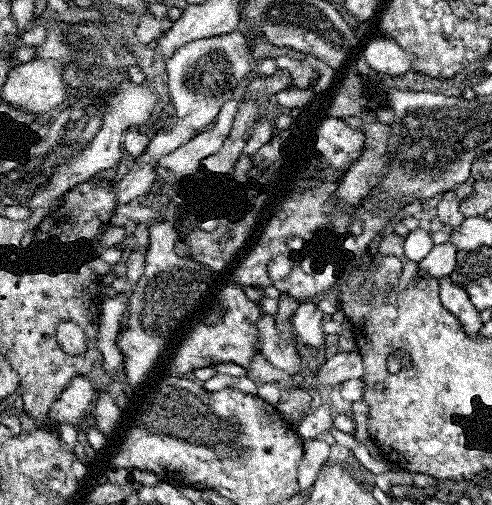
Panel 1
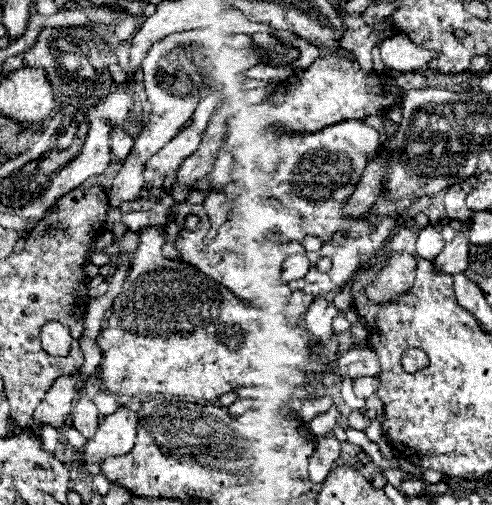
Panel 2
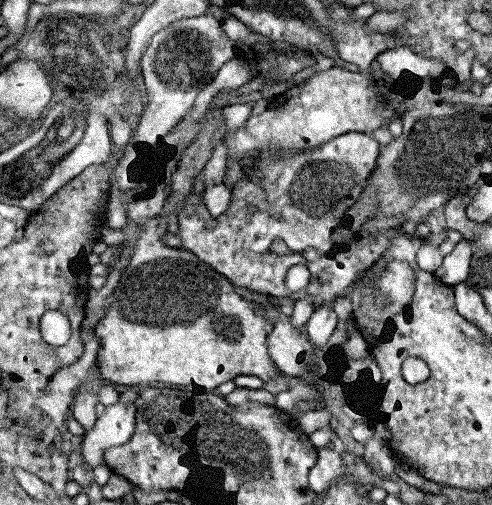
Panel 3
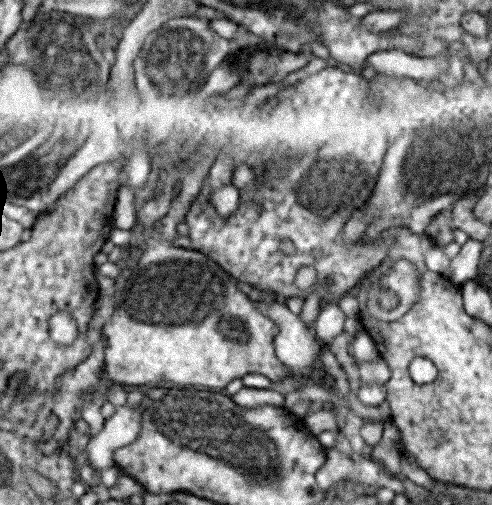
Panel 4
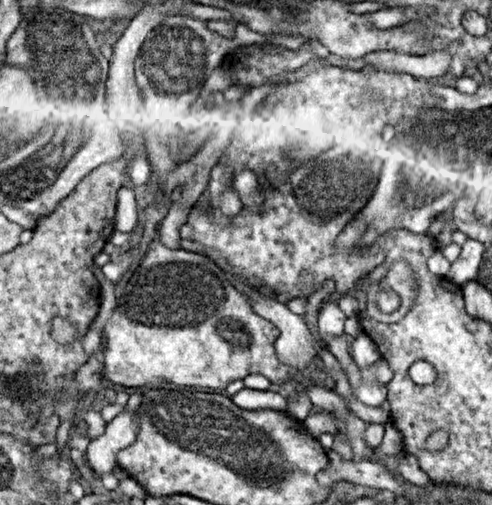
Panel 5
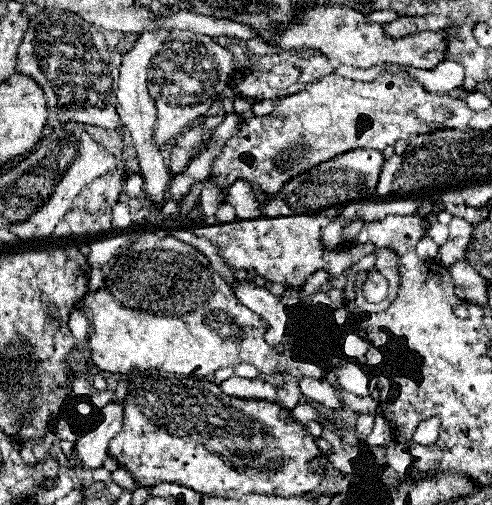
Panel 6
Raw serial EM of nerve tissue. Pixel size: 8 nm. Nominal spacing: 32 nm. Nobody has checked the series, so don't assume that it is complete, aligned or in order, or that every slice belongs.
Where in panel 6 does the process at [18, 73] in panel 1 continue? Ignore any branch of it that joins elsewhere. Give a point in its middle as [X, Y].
[16, 116]

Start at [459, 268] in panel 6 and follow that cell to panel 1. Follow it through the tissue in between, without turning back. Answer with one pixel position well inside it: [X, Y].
[454, 298]

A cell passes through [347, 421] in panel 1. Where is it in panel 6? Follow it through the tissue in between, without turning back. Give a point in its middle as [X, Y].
[364, 425]

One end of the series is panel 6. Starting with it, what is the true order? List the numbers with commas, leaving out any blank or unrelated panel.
6, 5, 4, 3, 2, 1

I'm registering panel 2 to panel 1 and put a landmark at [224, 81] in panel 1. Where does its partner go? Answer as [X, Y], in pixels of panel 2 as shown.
[200, 76]

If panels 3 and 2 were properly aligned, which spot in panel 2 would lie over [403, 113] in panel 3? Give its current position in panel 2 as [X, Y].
[403, 102]

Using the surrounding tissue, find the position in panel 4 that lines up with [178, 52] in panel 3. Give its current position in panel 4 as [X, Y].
[170, 53]

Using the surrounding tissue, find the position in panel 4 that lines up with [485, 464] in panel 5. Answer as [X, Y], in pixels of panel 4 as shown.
[484, 463]

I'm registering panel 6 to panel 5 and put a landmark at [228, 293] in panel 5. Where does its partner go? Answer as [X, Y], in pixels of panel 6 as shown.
[218, 285]

